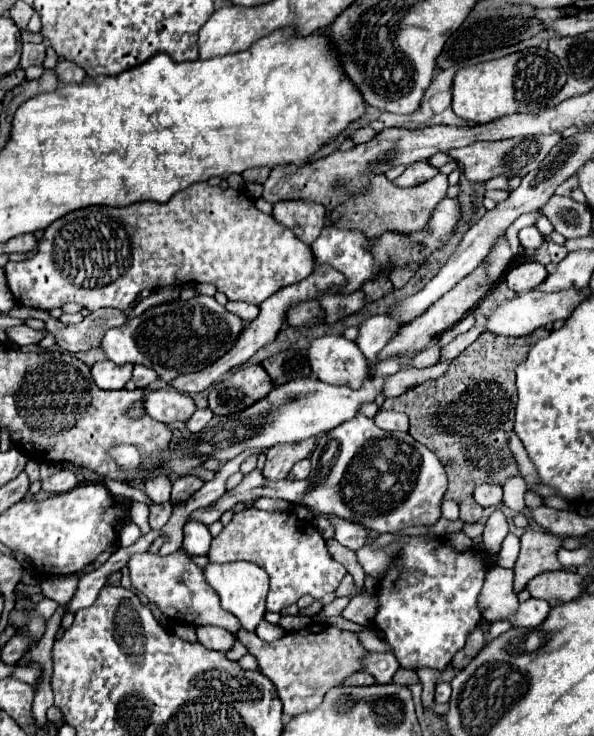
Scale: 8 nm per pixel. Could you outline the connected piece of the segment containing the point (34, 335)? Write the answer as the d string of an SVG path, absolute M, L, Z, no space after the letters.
M25 324L21 326L13 326L13 328L7 328L7 336L9 340L13 340L17 346L27 346L27 344L37 344L39 340L43 340L49 332L43 328L43 330L33 330Z

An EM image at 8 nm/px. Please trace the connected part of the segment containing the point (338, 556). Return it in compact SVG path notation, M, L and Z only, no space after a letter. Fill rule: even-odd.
M333 538L333 540L327 540L327 550L329 550L329 554L331 554L337 562L341 562L341 564L345 566L345 570L355 578L355 582L357 582L357 592L361 592L361 590L363 590L363 576L365 576L365 572L363 572L361 564L357 562L355 552L349 550L349 548L345 548L345 546L341 546L335 538Z

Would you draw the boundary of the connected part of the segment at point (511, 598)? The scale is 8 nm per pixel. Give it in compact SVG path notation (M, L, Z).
M491 566L485 574L485 588L479 596L481 616L489 622L509 618L519 606L517 594L513 592L513 572L501 566Z

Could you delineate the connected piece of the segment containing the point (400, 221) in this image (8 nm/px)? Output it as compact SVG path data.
M437 174L431 180L423 182L421 186L413 188L399 188L393 182L389 182L385 176L373 176L371 188L365 196L357 196L353 200L347 200L337 210L331 212L331 224L335 228L357 228L365 232L369 238L379 238L383 232L401 232L411 234L417 230L423 230L433 208L445 198L447 194L447 176Z

